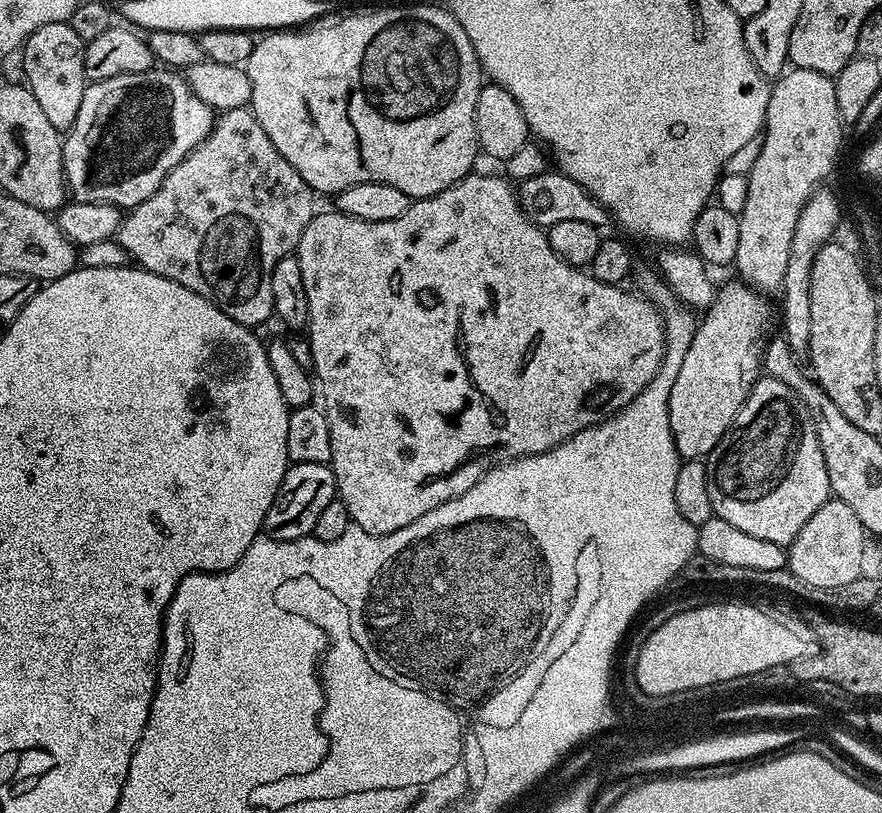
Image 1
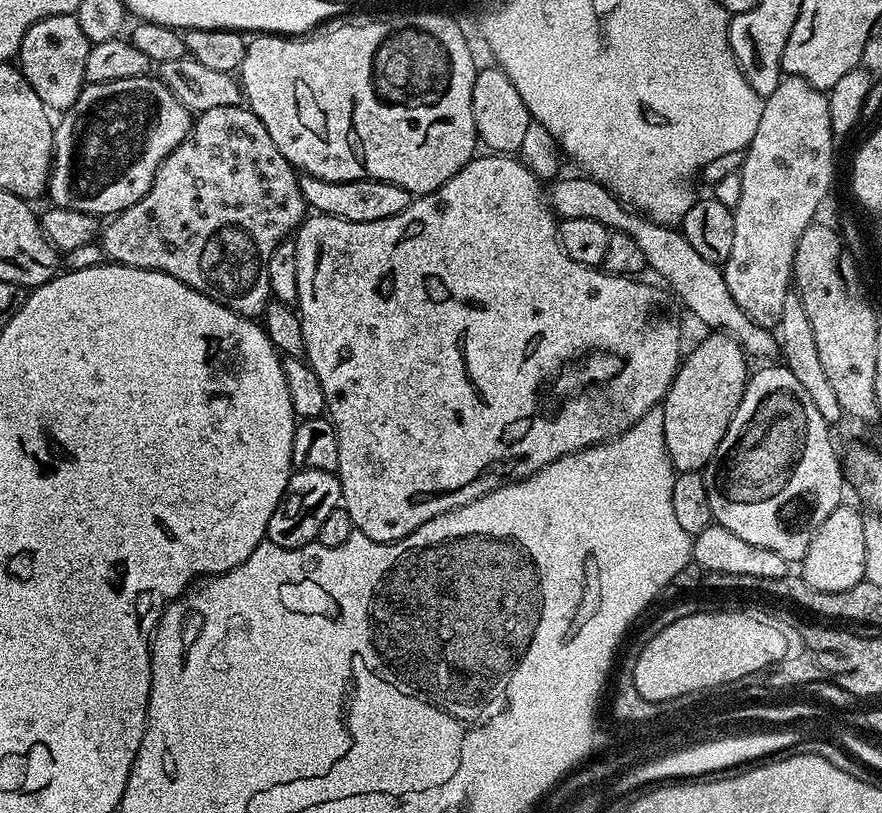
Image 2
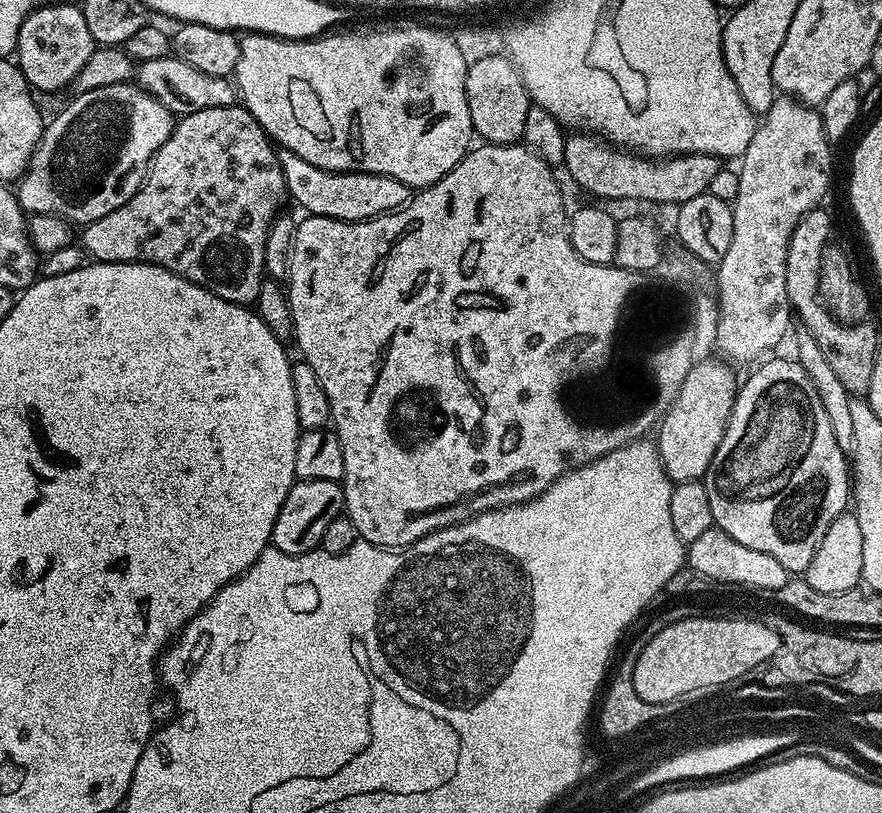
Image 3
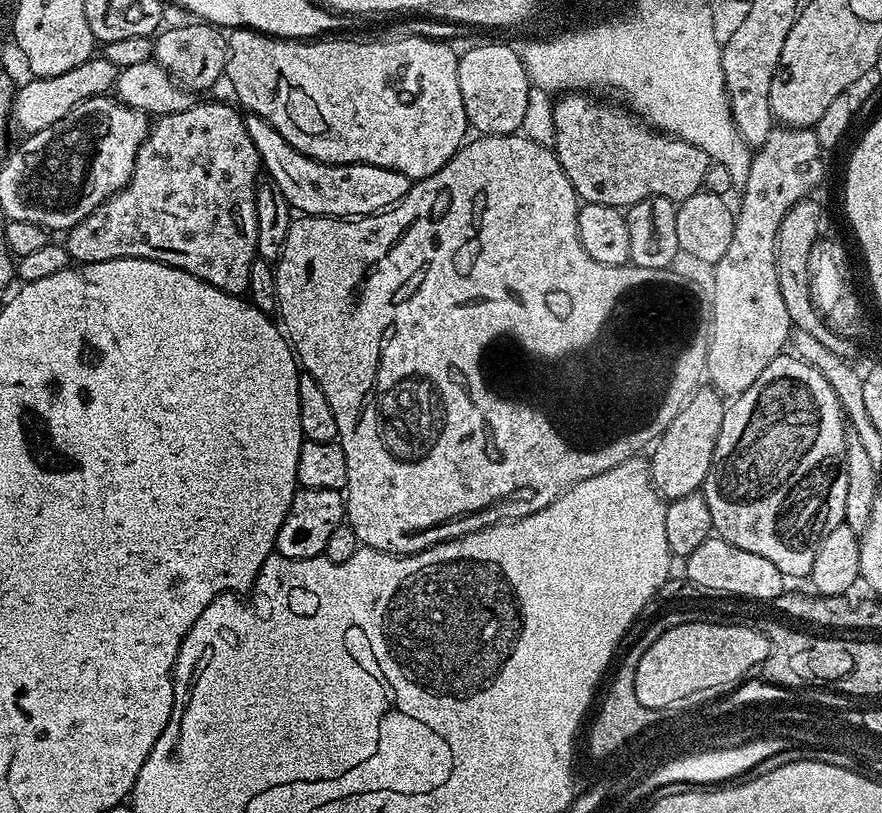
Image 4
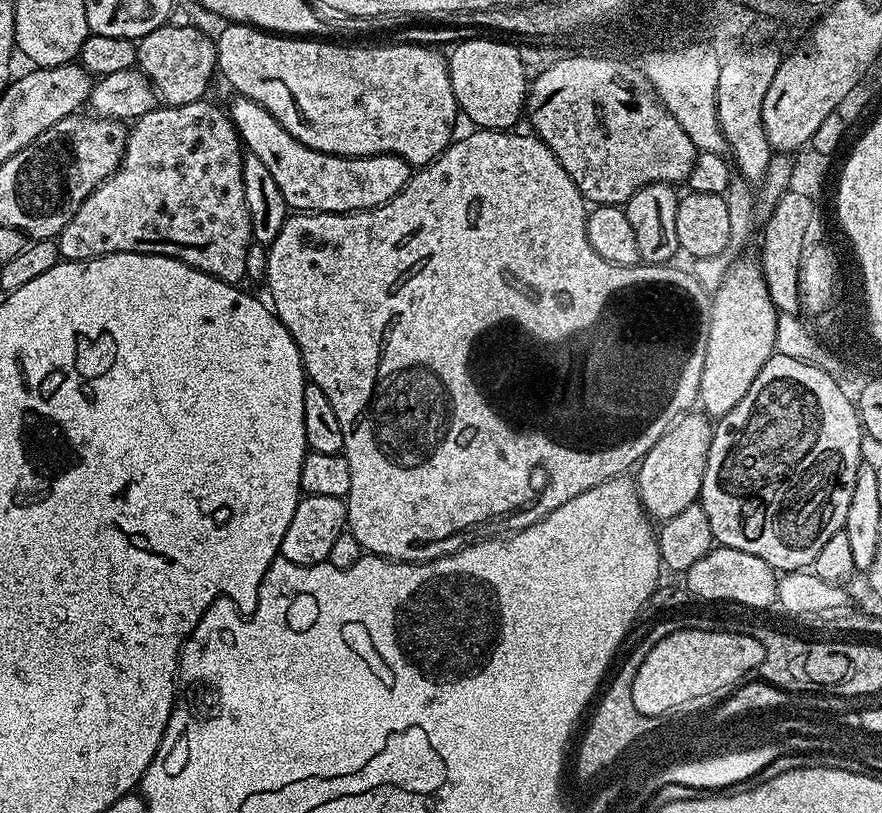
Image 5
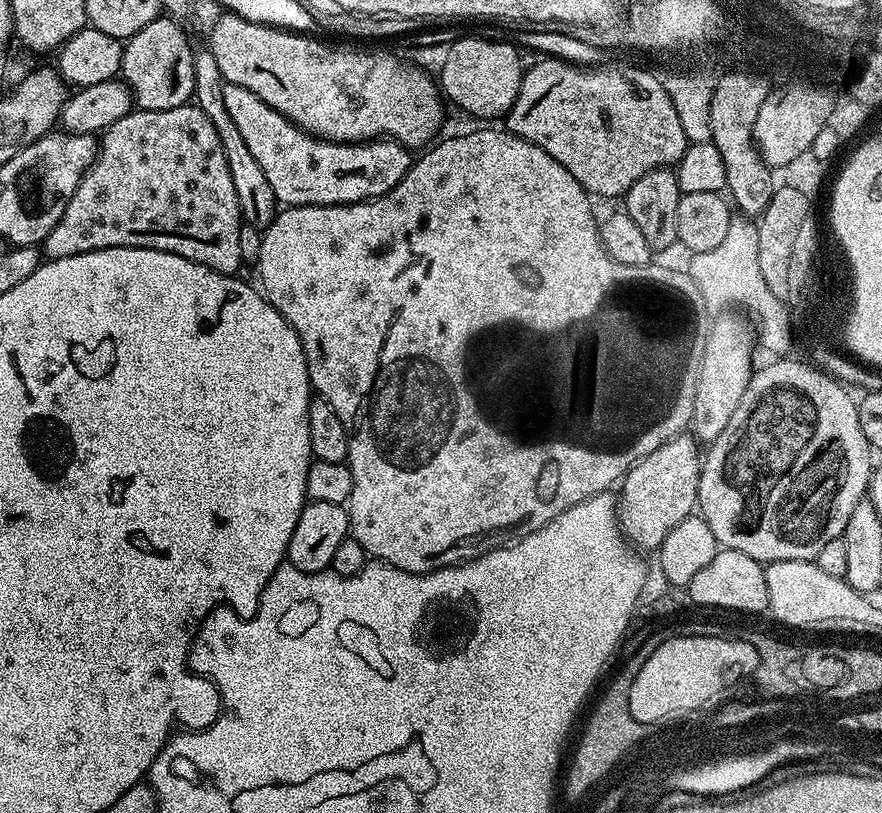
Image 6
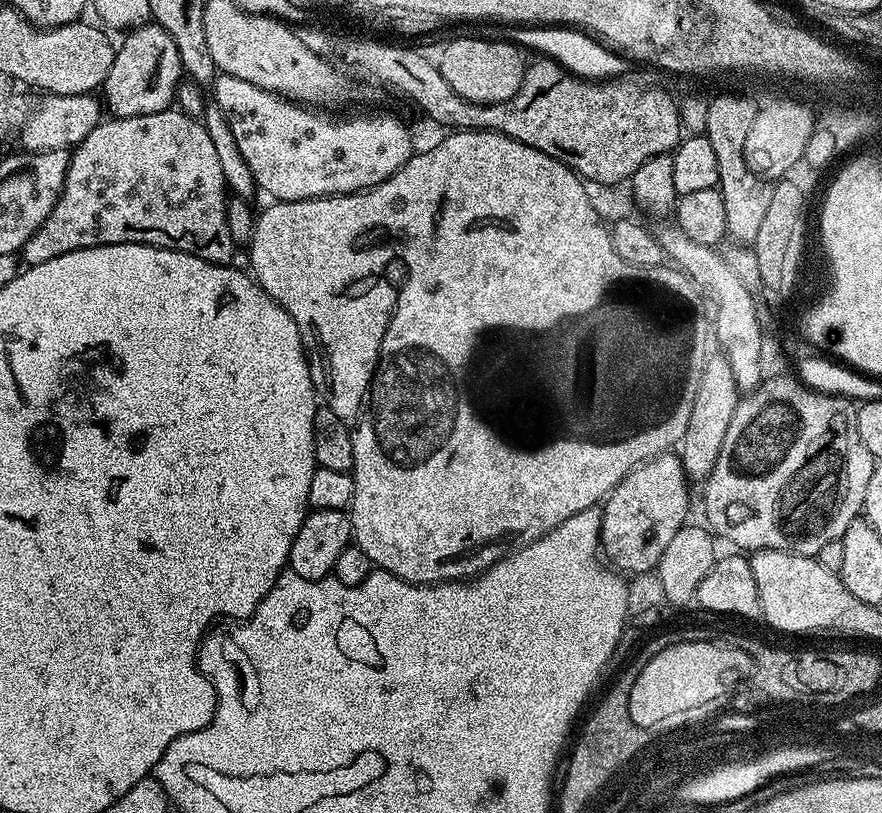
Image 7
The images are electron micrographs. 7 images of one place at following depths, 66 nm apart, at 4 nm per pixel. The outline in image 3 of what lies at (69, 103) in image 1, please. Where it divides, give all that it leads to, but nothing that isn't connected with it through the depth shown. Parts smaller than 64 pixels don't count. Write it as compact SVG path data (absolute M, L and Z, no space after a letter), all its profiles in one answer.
M48 2L42 8L33 8L22 22L14 60L37 93L60 92L67 84L69 87L75 81L76 75L80 73L82 66L86 66L90 54L97 47L80 6Z

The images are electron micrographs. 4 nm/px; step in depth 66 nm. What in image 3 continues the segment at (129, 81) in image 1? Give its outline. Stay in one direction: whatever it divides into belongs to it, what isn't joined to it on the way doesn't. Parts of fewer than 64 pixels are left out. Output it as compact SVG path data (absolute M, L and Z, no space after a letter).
M132 82L115 84L114 86L98 86L98 90L76 92L73 97L73 100L53 120L49 119L45 123L44 132L41 134L38 146L28 163L28 170L20 177L14 191L16 200L25 213L37 212L38 214L61 216L63 220L67 220L73 225L83 226L93 224L98 218L106 218L111 212L118 210L126 202L130 202L130 198L134 198L134 194L144 185L144 178L148 174L148 164L152 160L152 155L162 146L162 142L166 142L166 138L170 138L174 127L174 113L166 110L166 106L162 106L162 102L158 102L158 98L154 98L150 93L145 92L143 88Z

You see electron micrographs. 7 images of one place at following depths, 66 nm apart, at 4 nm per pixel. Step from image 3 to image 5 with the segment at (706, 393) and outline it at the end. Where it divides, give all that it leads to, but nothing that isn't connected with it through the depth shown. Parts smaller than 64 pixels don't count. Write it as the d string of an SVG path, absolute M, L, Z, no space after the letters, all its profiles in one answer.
M692 415L681 416L666 434L662 434L662 438L658 438L658 442L654 442L654 446L650 446L650 450L640 459L635 469L636 493L640 496L644 511L653 521L663 522L674 518L674 514L700 499L714 424L707 415Z

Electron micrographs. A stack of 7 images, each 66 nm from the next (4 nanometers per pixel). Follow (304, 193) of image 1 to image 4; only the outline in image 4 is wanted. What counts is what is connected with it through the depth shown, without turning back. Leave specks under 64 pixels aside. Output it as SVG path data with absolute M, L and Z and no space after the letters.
M194 102L186 110L178 110L169 116L159 117L149 127L148 136L138 150L134 174L126 187L122 191L116 192L106 202L102 202L102 206L98 206L86 218L82 218L82 222L78 222L72 228L67 229L66 236L68 236L68 240L66 239L66 247L69 257L77 265L117 260L123 256L162 262L163 264L174 266L178 270L186 270L190 274L202 278L210 286L214 286L223 292L229 292L231 296L244 296L248 292L250 266L257 257L256 235L258 234L258 218L256 217L256 189L258 181L256 179L262 176L262 165L258 150L254 146L254 138L250 138L250 134L246 130L246 122L241 109L239 107L236 108L231 108L228 104L200 104L200 102Z

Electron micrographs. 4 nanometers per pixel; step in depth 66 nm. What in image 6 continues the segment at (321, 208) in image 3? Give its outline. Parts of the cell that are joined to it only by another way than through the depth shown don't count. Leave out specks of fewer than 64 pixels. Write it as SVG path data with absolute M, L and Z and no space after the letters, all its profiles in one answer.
M225 83L222 99L226 101L226 111L230 118L234 118L234 126L238 126L250 154L254 154L258 166L262 166L270 190L274 190L281 205L289 208L377 200L382 194L394 190L412 169L413 153L397 140L377 138L347 144L322 140L302 131L278 110L266 106L266 102L262 102L258 94L250 94L246 86Z

